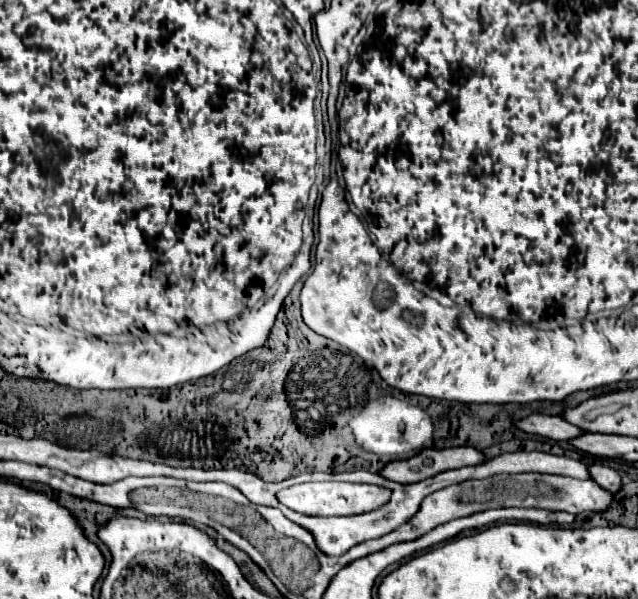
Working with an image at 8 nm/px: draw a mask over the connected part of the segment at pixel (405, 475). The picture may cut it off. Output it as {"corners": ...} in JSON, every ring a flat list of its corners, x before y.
{"corners":[[429,447,427,451,421,451,421,455,415,455,411,459,387,463,379,471,379,475,397,483,417,483,441,471,483,463,483,459,485,459,483,453,477,451,475,447,451,447,451,449]]}

